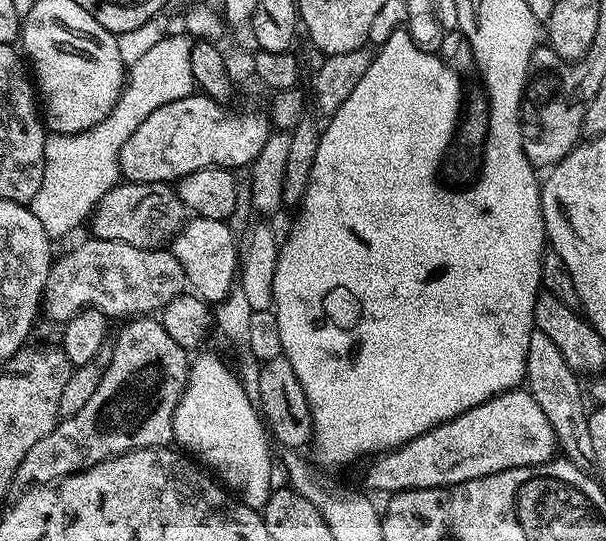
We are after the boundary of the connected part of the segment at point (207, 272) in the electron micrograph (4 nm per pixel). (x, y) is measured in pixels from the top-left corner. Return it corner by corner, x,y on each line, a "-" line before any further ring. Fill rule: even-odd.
192,216
170,243
172,255
182,264
187,285
209,304
223,301
238,282
242,250
239,245
236,247
236,234
228,225
227,221

